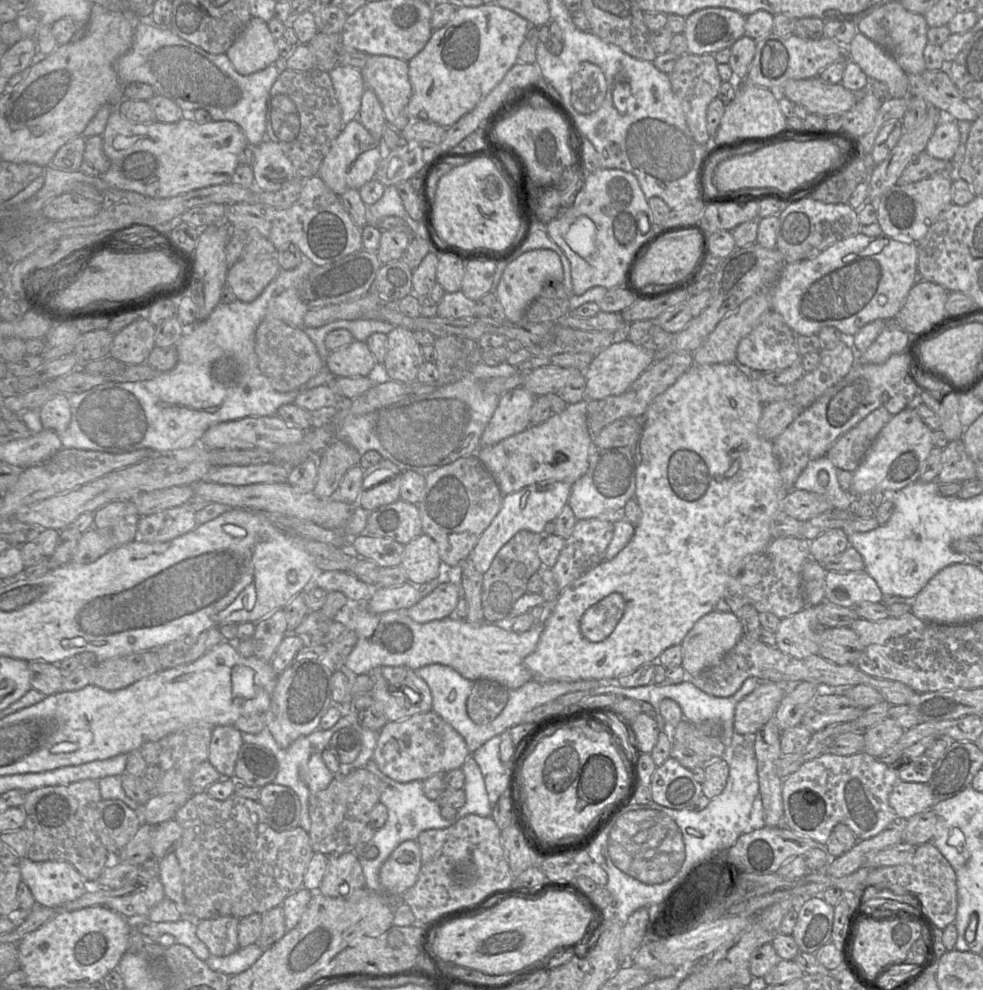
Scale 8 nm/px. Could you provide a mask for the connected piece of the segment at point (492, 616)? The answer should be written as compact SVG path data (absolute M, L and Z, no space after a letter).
M528 530L517 532L496 554L489 569L483 574L482 609L484 622L505 623L516 601L527 593L527 584L531 576L542 567L538 555L538 546L544 539L542 533Z

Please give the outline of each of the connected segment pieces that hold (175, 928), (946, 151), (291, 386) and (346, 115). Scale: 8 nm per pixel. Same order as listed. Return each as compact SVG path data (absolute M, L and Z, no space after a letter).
M182 917L176 922L149 923L160 934L174 936L175 943L187 946L202 961L210 957L206 945L196 936L197 923L200 920L190 917Z
M945 118L936 126L925 151L937 159L950 161L959 144L960 132L957 121L952 118Z
M265 318L255 333L255 353L259 368L273 388L282 393L291 392L313 378L322 367L317 348L304 329L293 328L275 318Z
M338 64L330 71L336 98L341 108L343 126L357 118L365 83L361 69Z

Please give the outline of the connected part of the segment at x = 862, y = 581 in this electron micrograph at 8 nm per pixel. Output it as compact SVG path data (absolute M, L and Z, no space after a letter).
M826 572L825 601L843 607L855 607L863 602L880 603L884 594L866 572Z

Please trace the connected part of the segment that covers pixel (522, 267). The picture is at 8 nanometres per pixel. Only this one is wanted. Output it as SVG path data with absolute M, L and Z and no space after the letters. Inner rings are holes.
M550 249L527 251L511 261L505 268L496 295L502 304L506 319L511 322L523 320L525 312L532 301L550 282L563 282L564 273L561 260L556 252Z

